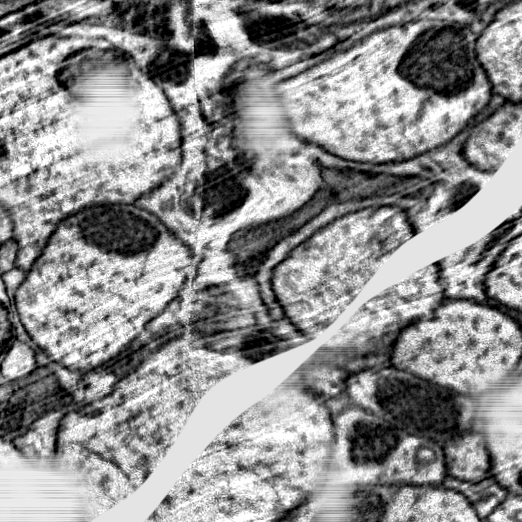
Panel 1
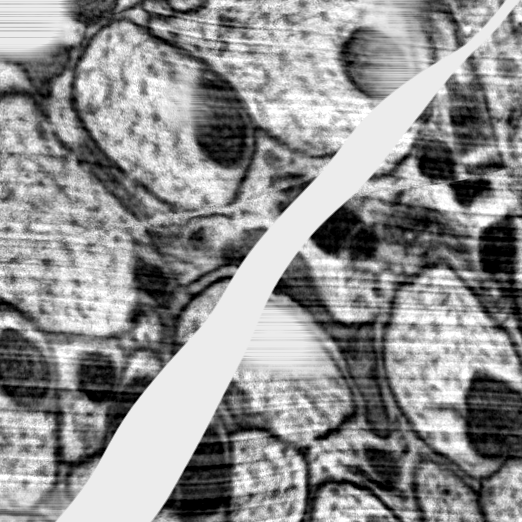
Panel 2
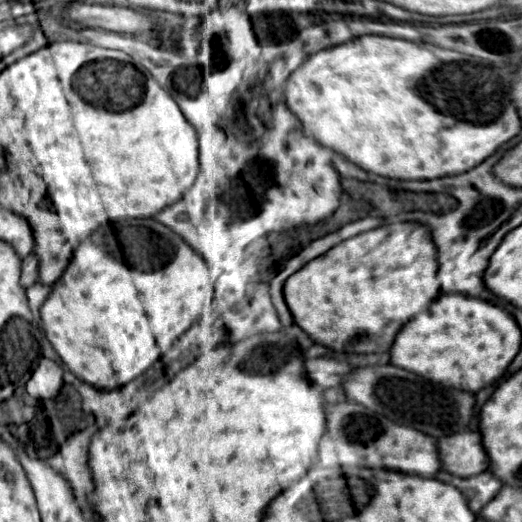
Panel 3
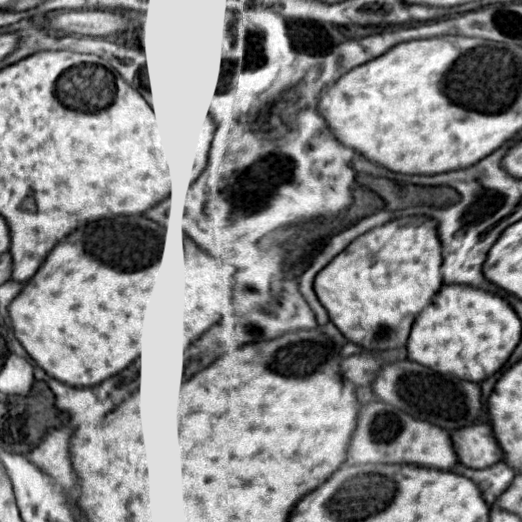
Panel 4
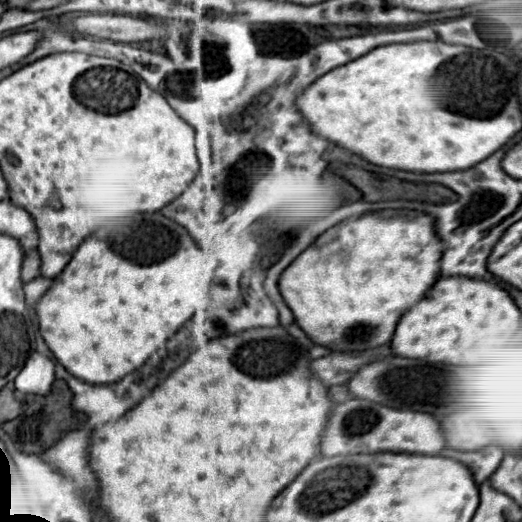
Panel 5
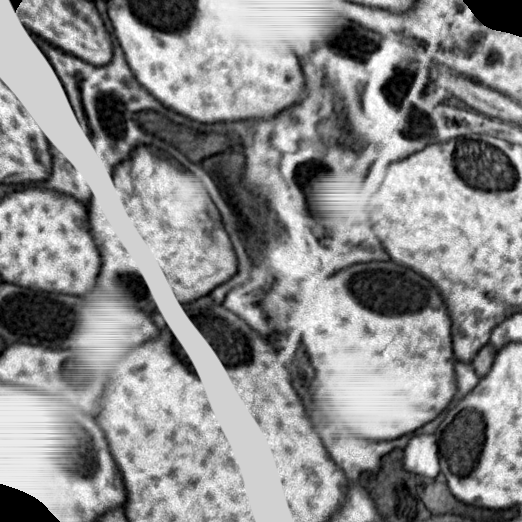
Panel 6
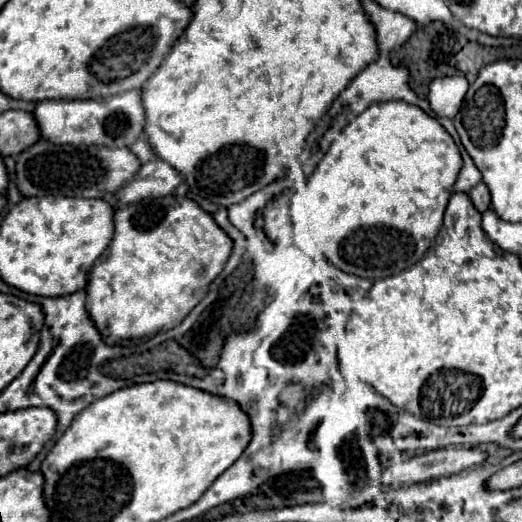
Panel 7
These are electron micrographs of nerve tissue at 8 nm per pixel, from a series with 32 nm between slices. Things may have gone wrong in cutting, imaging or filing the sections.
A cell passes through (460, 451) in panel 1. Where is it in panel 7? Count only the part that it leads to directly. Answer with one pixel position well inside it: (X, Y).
(13, 131)

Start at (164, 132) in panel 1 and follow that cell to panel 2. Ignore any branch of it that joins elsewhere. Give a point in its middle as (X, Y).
(309, 46)

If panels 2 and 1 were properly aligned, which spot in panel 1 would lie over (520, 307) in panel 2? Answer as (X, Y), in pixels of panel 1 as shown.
(350, 18)

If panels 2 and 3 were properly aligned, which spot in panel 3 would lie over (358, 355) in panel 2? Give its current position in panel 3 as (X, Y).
(371, 203)

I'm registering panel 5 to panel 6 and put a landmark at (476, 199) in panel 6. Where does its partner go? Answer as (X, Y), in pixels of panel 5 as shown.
(104, 124)

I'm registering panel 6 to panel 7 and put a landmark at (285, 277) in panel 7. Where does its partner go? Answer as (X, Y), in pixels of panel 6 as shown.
(293, 247)

